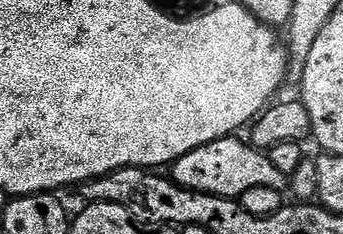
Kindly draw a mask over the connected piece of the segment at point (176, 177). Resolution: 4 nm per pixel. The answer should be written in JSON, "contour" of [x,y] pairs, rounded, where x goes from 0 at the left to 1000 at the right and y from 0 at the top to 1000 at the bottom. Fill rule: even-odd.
{"contour":[[[697,577],[647,585],[551,645],[496,709],[499,769],[551,816],[676,850],[708,846],[714,816],[729,816],[738,799],[834,812],[843,765],[819,731],[808,731],[808,714],[796,714],[787,667],[770,641],[743,632],[729,598],[708,590],[706,603],[703,590]]]}

